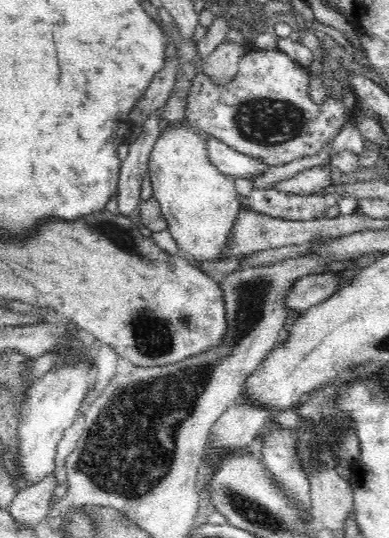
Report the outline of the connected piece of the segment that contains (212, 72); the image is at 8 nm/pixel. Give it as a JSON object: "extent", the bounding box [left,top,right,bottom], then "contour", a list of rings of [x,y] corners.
{"extent":[201,40,246,84],"contour":[[[232,40],[221,42],[209,57],[205,57],[201,72],[211,77],[215,84],[229,83],[237,73],[242,57],[246,54],[241,45],[242,43]]]}

